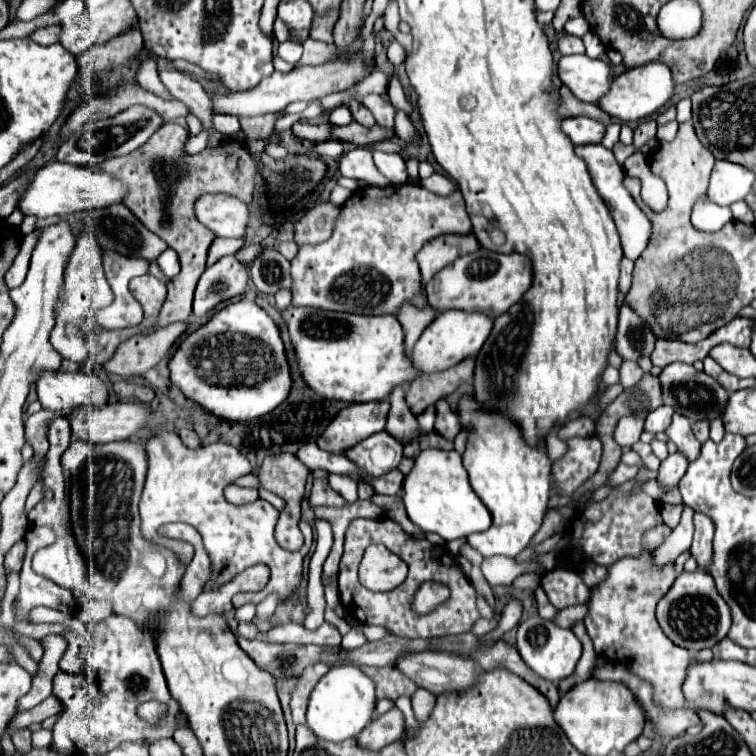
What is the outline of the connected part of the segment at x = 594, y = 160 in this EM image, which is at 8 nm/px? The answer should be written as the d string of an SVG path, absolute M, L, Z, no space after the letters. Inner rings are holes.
M599 143L597 145L579 145L579 147L575 147L575 153L585 159L587 169L589 169L591 179L593 179L593 185L595 185L597 193L601 195L601 199L605 201L605 205L609 207L609 211L611 211L611 215L613 215L613 219L615 219L615 223L619 227L619 235L621 235L621 241L623 241L623 253L625 253L625 257L631 259L631 261L639 259L639 255L647 249L649 237L653 233L653 223L639 209L639 205L631 199L631 193L623 187L625 169L617 163L613 151L605 149Z

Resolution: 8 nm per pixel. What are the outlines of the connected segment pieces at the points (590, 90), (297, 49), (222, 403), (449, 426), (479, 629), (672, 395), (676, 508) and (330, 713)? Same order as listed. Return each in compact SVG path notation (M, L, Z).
M567 55L557 65L559 79L573 91L579 101L599 103L611 89L611 67L603 59L589 59L587 55Z
M281 43L277 49L277 55L285 59L287 63L295 65L295 59L301 57L301 45L291 45L291 43Z
M247 299L231 303L225 309L217 311L201 329L191 333L171 357L169 369L171 369L171 381L177 383L177 387L189 399L197 401L213 415L235 423L259 419L275 411L275 407L279 407L279 403L287 399L287 393L293 387L291 367L287 361L279 325L267 315L267 311L263 311L257 303Z
M441 399L437 405L437 421L435 421L435 431L439 435L443 435L445 439L455 439L457 433L461 431L461 423L457 413L449 407L449 403L445 399Z
M479 619L471 631L473 631L475 635L487 635L487 633L493 631L497 625L499 625L497 619Z
M671 363L661 371L661 385L663 385L663 403L673 407L677 413L687 417L689 421L713 421L719 419L719 415L727 407L729 393L707 373L699 373L693 365L685 363Z
M663 504L660 509L664 523L674 529L681 518L681 505Z
M351 665L335 667L319 679L319 683L311 693L309 707L307 707L307 727L311 729L311 733L315 733L315 737L329 743L357 739L359 733L369 723L373 709L375 709L373 681L367 679L367 675L361 673L357 667Z

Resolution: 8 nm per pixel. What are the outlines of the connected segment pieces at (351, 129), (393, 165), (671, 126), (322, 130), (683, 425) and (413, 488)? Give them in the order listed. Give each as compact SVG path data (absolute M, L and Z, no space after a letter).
M353 121L353 123L345 126L332 125L331 131L331 139L355 143L355 145L361 145L361 147L367 147L367 145L377 143L377 141L391 139L393 135L395 133L387 133L379 125L375 125L375 127L361 127L357 121Z
M373 151L373 159L377 169L393 183L393 185L401 185L407 183L407 169L405 160L399 153L379 153Z
M677 121L659 127L657 129L657 139L659 141L673 141L675 139L675 133L677 133Z
M297 121L291 127L293 135L299 139L309 139L309 141L327 141L329 139L329 125L327 123L319 123L319 125L311 125L311 123L301 123Z
M679 415L673 417L673 423L671 423L671 427L667 429L667 435L669 435L669 439L677 445L677 449L679 449L681 453L685 453L689 461L693 461L693 459L699 455L701 443L695 439L689 421L675 421L675 419L679 419Z
M429 449L415 459L411 473L403 481L403 503L409 519L425 533L437 533L445 541L461 539L471 533L487 531L491 513L469 485L461 455L457 451Z

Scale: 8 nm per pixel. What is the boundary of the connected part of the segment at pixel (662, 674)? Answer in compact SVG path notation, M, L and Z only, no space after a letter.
M643 555L641 559L621 559L609 567L607 579L591 589L591 599L587 603L589 615L583 621L595 653L619 655L623 657L623 663L631 663L631 671L647 679L655 689L655 699L669 709L685 705L681 687L691 663L691 653L673 645L655 619L655 605L673 581L673 565L655 569L651 565L651 555Z

